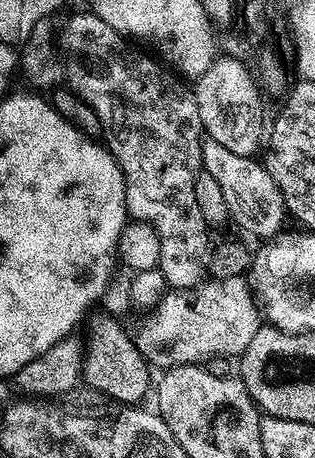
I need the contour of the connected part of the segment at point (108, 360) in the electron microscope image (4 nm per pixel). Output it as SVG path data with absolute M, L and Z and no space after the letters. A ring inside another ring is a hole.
M94 312L88 318L89 338L83 341L83 356L81 359L80 376L97 393L111 397L125 407L132 406L145 392L150 392L149 365L145 362L146 354L142 346L129 338L129 333L113 317L105 313ZM93 317L93 318L92 318ZM142 353L142 354L141 354Z

